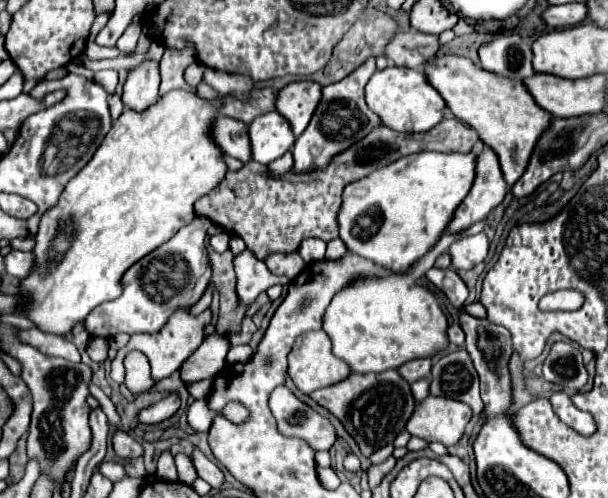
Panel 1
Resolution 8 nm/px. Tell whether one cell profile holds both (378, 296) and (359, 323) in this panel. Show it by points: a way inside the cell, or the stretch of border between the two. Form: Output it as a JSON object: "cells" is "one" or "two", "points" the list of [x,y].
{"cells":"one","points":[[368,322]]}

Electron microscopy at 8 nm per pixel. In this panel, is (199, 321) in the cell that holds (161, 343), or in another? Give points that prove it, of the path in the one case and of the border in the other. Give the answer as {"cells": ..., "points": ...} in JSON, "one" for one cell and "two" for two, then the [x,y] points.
{"cells":"one","points":[[170,342]]}

